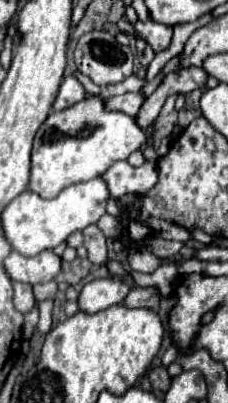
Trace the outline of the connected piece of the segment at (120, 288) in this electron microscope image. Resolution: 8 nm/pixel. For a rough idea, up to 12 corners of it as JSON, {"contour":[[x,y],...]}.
{"contour":[[117,277],[81,289],[79,311],[93,315],[119,305],[131,285]]}

